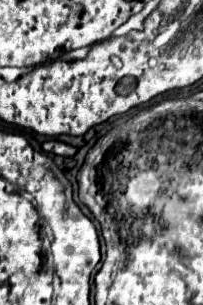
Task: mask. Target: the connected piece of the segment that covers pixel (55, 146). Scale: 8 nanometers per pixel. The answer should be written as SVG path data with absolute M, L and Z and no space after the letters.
M47 140L47 142L43 142L43 150L49 152L49 154L57 154L57 156L75 156L75 152L77 152L75 146L59 142L59 140Z

